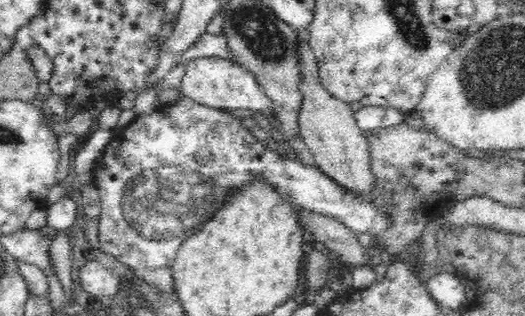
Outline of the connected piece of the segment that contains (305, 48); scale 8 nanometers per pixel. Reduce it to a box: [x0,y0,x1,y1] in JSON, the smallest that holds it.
[294,33,375,196]

